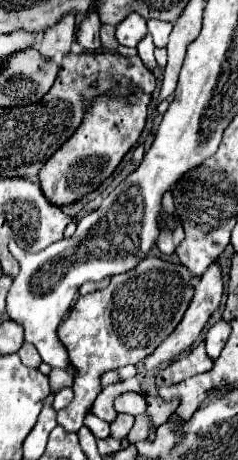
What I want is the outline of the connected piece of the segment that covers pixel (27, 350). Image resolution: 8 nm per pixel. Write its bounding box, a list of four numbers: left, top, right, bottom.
[18,343,42,367]

